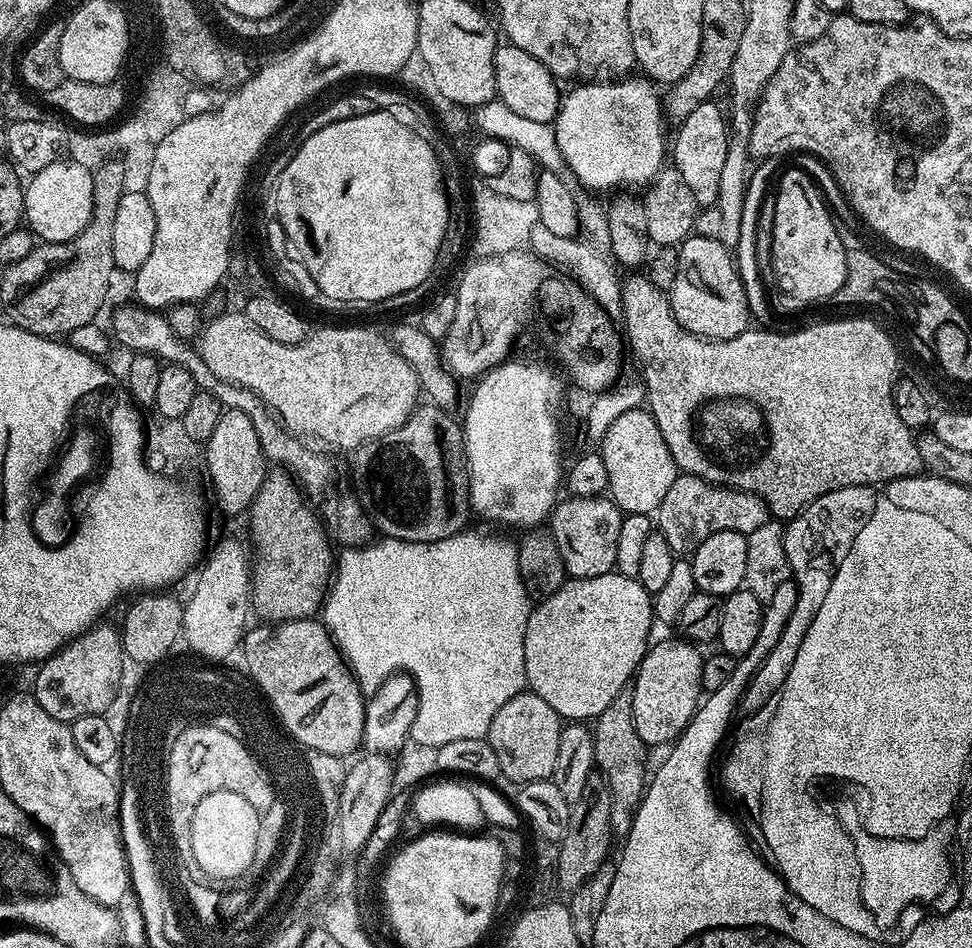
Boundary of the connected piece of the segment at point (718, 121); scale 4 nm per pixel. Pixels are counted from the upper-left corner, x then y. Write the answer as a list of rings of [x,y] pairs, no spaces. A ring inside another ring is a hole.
[[[703,100],[685,120],[679,121],[676,141],[670,144],[670,160],[682,174],[691,193],[700,206],[712,206],[720,199],[722,166],[726,166],[726,154],[730,143],[730,124],[726,112],[712,100]]]

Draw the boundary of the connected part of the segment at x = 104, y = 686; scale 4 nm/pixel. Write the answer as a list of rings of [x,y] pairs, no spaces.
[[[104,623],[89,628],[35,669],[34,695],[38,706],[66,725],[78,718],[105,715],[107,708],[118,699],[124,647],[120,644],[119,631]]]

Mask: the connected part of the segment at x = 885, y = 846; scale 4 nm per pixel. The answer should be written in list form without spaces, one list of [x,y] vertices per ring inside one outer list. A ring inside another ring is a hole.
[[[844,800],[840,805],[835,805],[834,811],[854,842],[860,867],[862,902],[866,910],[874,914],[874,922],[878,922],[880,929],[894,927],[896,919],[911,904],[936,900],[947,890],[952,880],[952,835],[956,832],[951,819],[942,821],[938,827],[930,830],[930,834],[917,840],[891,840],[870,834],[864,825],[862,812],[850,801]]]

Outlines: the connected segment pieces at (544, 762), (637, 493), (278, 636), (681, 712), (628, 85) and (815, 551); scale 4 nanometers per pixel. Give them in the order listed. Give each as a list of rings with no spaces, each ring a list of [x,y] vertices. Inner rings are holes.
[[[525,690],[510,698],[510,702],[506,702],[506,706],[494,714],[494,722],[490,722],[486,737],[494,754],[498,754],[498,766],[503,779],[513,780],[516,786],[549,779],[554,770],[561,729],[561,716],[554,706],[542,702],[538,694]]]
[[[643,407],[626,410],[626,414],[614,421],[614,426],[610,426],[610,430],[606,430],[604,439],[599,441],[598,451],[606,462],[607,495],[619,506],[620,511],[643,516],[655,513],[662,498],[666,498],[666,490],[670,490],[670,486],[676,480],[678,469],[666,446],[666,438],[662,438],[662,430],[658,430],[658,422],[654,422],[651,412]]]
[[[316,618],[260,622],[257,625],[257,628],[249,627],[243,635],[242,652],[244,650],[244,660],[248,663],[246,672],[270,705],[283,731],[305,749],[341,758],[351,757],[351,752],[362,744],[366,700],[358,691],[358,685],[348,671],[344,657],[336,649],[328,629]]]
[[[683,639],[660,640],[644,653],[630,684],[634,730],[649,746],[671,745],[680,737],[702,703],[702,666],[704,656],[697,645]]]
[[[640,74],[610,80],[605,84],[580,82],[573,88],[576,89],[569,96],[567,93],[561,99],[554,121],[558,148],[567,164],[567,171],[571,175],[576,175],[581,189],[591,190],[596,194],[647,189],[666,164],[666,140],[664,144],[663,138],[660,137],[664,132],[664,120],[666,121],[666,108],[662,103],[661,89]]]
[[[867,484],[846,486],[830,494],[822,494],[810,502],[797,516],[787,521],[783,534],[786,558],[793,580],[832,580],[836,565],[848,551],[862,526],[876,508],[878,496]]]

